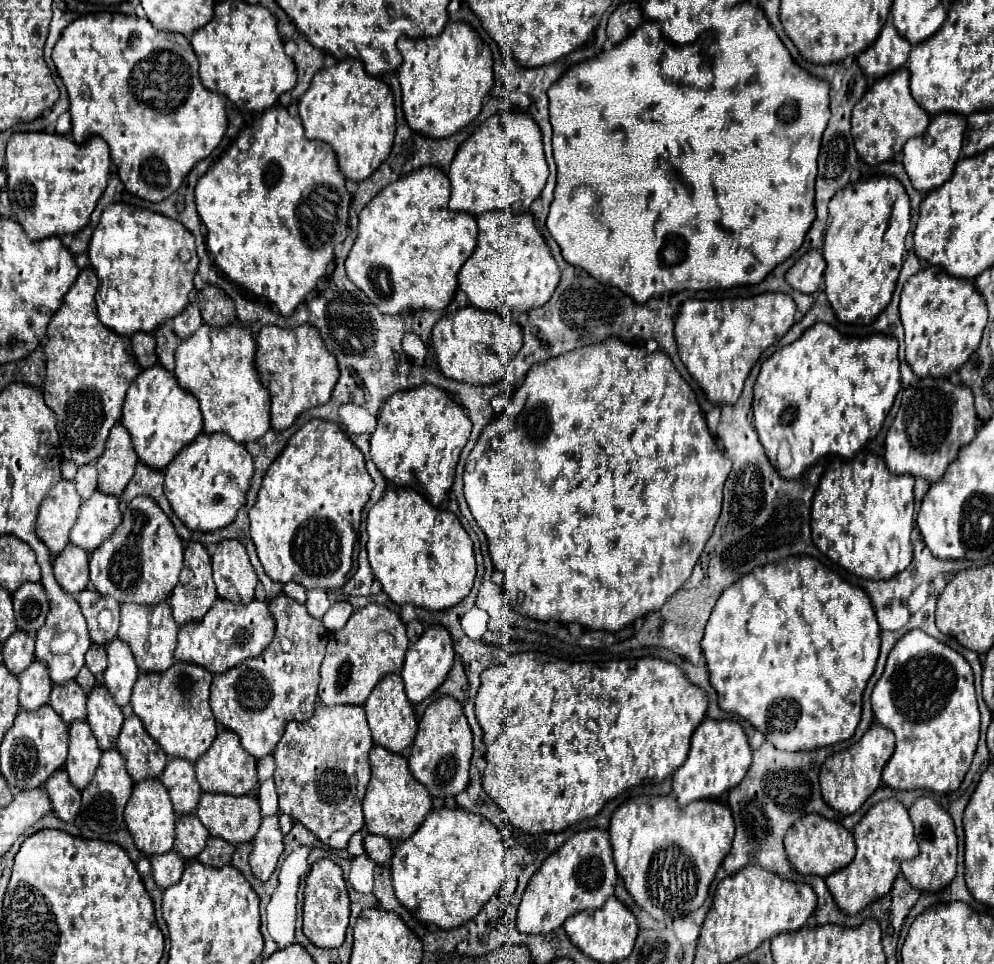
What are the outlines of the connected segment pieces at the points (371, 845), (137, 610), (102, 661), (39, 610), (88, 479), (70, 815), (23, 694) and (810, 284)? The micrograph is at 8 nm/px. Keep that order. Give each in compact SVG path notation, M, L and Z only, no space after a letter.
M368 834L364 838L364 850L366 850L366 856L378 864L378 866L386 866L388 860L392 858L392 846L390 846L390 840L384 838L384 836L376 836L376 834Z
M166 602L156 604L156 608L140 608L140 604L134 604L134 606L124 604L120 618L122 618L122 622L118 628L118 638L130 646L140 672L162 674L176 662L174 660L174 648L176 648L178 624L174 622L172 612L170 612Z
M92 644L90 650L86 652L86 666L88 670L96 676L96 674L102 674L108 666L108 660L106 660L106 648L104 646L98 646L98 644Z
M22 584L14 594L14 616L18 630L24 630L32 638L40 630L48 614L48 598L42 584Z
M94 464L80 466L74 482L76 482L76 490L78 490L80 498L82 498L82 500L90 498L92 492L96 490L96 468L94 468Z
M64 768L56 770L48 778L46 792L52 800L52 810L60 820L72 822L78 816L78 812L80 812L80 790L70 784L70 778L68 778Z
M34 662L32 666L28 666L18 676L18 682L20 682L20 706L24 710L32 712L48 704L52 682L48 680L48 670L44 668L44 664Z
M810 250L786 272L786 282L802 294L812 294L818 290L822 282L824 268L826 268L826 262L822 254L818 250Z

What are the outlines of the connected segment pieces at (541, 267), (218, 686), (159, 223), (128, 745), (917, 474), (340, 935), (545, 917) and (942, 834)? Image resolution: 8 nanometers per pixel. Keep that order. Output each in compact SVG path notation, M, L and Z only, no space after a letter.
M488 212L478 218L478 246L458 274L460 290L468 296L470 306L500 312L528 312L552 298L560 280L560 268L550 254L546 240L536 228L534 216Z
M280 594L268 600L268 608L276 622L276 632L274 632L272 642L266 646L266 650L260 656L248 658L224 674L216 674L210 686L210 708L214 712L216 722L236 732L240 736L244 750L252 754L254 758L264 758L272 754L288 722L292 720L306 722L314 714L314 706L318 700L316 688L320 682L320 660L324 658L326 644L328 644L328 630L322 628L320 620L308 616L308 610L296 600L288 598L286 594Z
M122 202L110 204L102 212L102 218L92 234L88 258L90 266L96 268L94 272L99 279L99 289L95 295L98 318L108 330L120 336L132 336L134 332L154 332L160 324L172 320L188 306L188 294L194 288L192 278L198 268L198 256L192 234L178 220Z
M130 716L124 720L122 732L116 742L116 750L124 756L126 770L134 782L158 778L168 762L168 756L148 736L138 716Z
M920 378L910 384L902 394L900 410L894 418L894 424L886 436L886 452L884 462L892 474L910 474L914 478L924 478L928 482L938 482L946 468L958 458L962 446L968 446L976 434L976 410L974 410L974 396L968 386L954 386L946 378Z
M320 858L312 864L306 890L304 890L304 934L318 948L338 948L344 942L344 934L348 928L350 916L350 900L348 890L342 878L342 870L328 858Z
M590 828L574 834L554 854L550 854L538 872L530 878L518 908L518 932L548 934L562 928L568 916L582 910L602 908L614 894L618 874L612 862L612 848L606 830Z
M918 798L910 808L910 818L916 830L916 840L920 844L920 854L912 860L902 862L902 874L912 884L912 888L926 892L944 890L956 874L956 830L950 814L940 808L932 798Z

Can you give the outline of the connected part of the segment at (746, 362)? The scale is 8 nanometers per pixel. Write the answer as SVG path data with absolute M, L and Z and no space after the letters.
M766 292L746 300L686 300L676 316L678 352L714 406L736 404L744 382L762 352L796 322L796 304L788 294Z

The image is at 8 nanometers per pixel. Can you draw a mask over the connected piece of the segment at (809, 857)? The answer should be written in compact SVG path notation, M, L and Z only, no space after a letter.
M808 814L796 820L796 824L792 824L784 836L784 848L790 864L798 874L816 874L822 878L848 866L854 858L852 832L848 832L840 822L832 822L820 814Z

